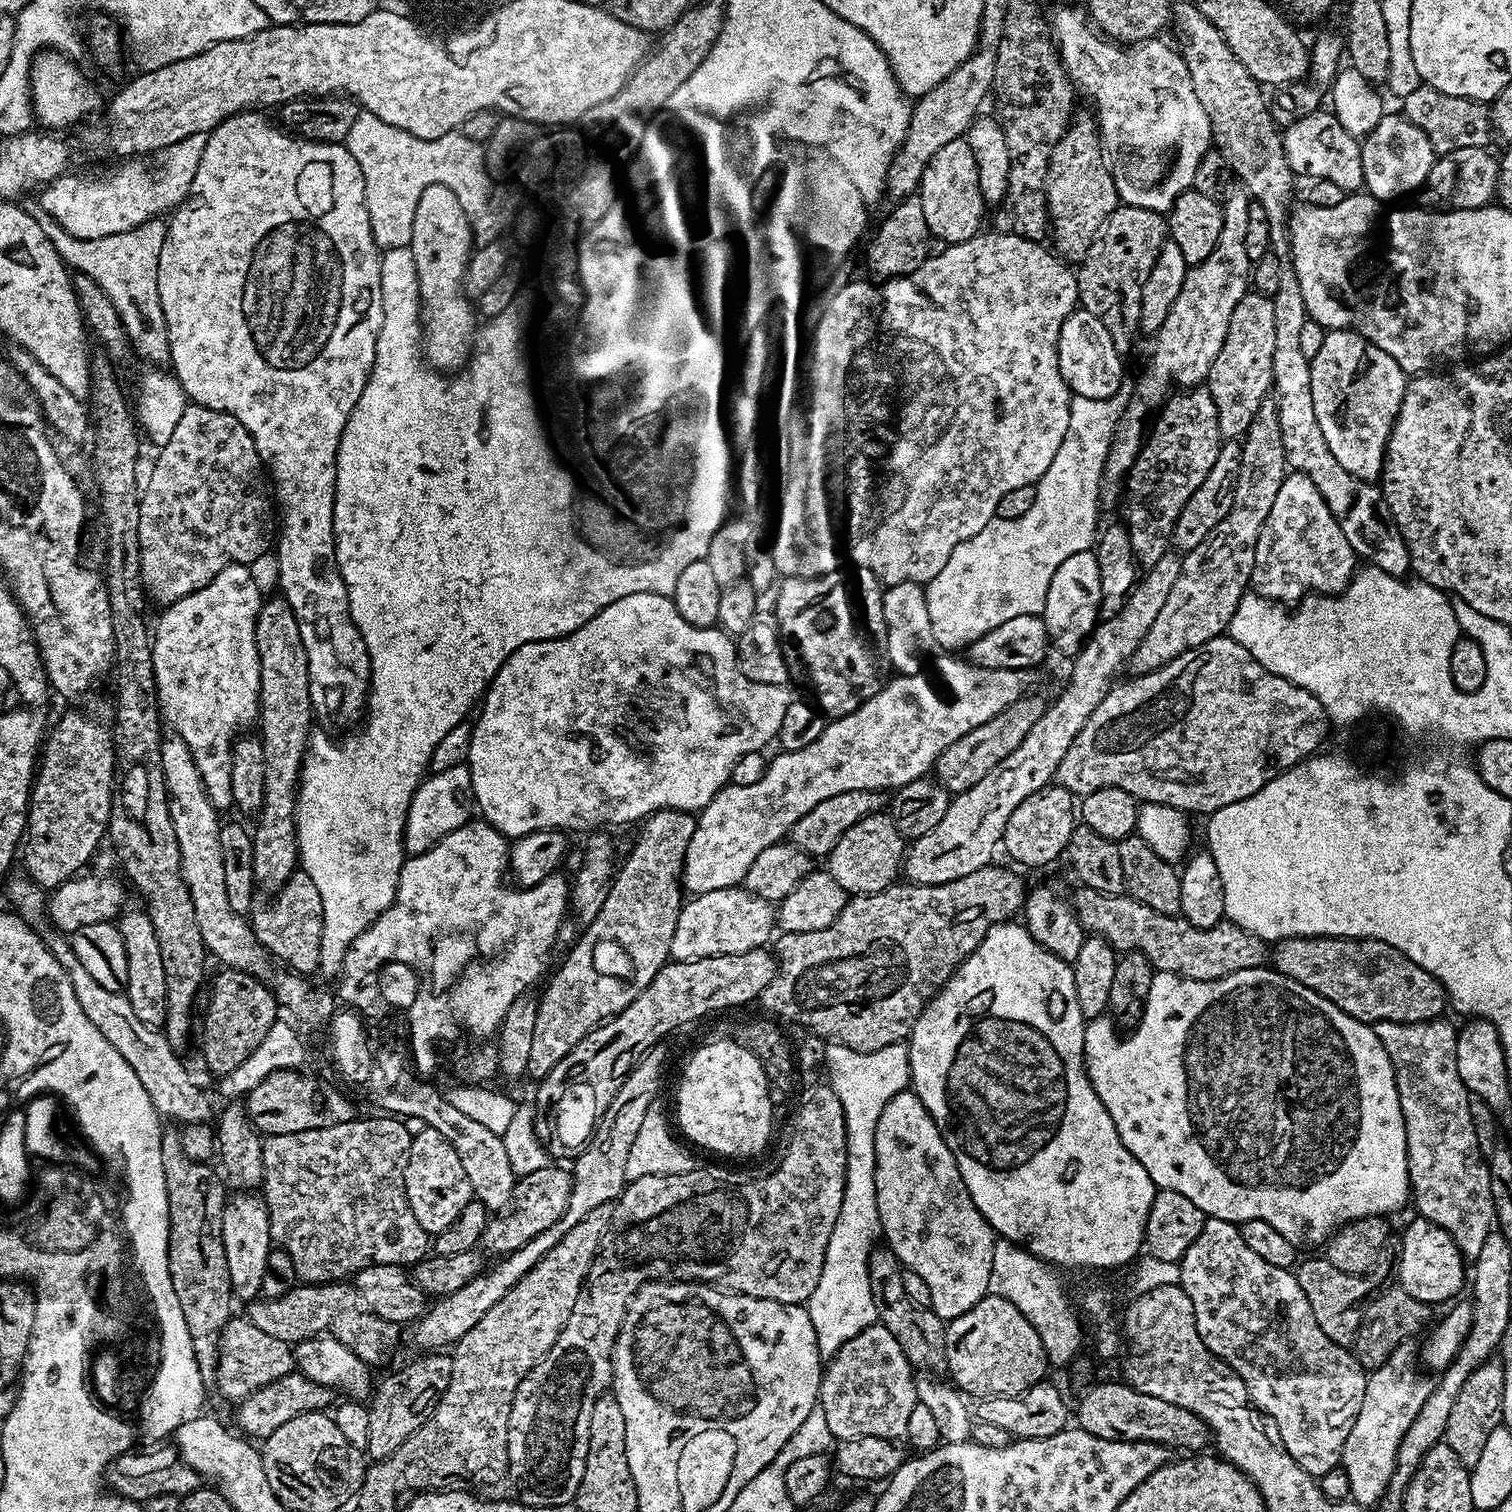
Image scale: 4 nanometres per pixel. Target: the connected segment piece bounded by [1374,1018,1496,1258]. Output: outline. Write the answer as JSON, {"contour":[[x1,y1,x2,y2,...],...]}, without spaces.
{"contour":[[1437,1018,1403,1024,1383,1020,1374,1025,1378,1038,1396,1071,1398,1098,1402,1106,1402,1118,1406,1126,1406,1150,1408,1151,1408,1182,1410,1200,1423,1219,1442,1226,1456,1239,1456,1245,1465,1257,1474,1258,1486,1242,1486,1234,1493,1231,1496,1220,1495,1199,1491,1196,1488,1161,1479,1152,1474,1124,1471,1122,1469,1091,1458,1078,1456,1065,1457,1025,1448,1018]]}

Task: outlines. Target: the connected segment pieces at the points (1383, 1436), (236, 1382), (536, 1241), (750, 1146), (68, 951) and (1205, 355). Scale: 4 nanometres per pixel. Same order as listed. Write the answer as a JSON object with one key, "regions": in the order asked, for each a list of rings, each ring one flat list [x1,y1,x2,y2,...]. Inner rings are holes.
{"regions":[[[1407,1346,1396,1348,1386,1363,1371,1369,1367,1377,1366,1394,1356,1419,1352,1421,1340,1463,1346,1478,1350,1478,1351,1499,1365,1506,1376,1506,1390,1485,1398,1448,1406,1430,1410,1430,1414,1418,1418,1418,1418,1412,1432,1396,1434,1380,1427,1371,1418,1367,1417,1357]],[[233,1318,220,1331,220,1361,216,1367,215,1387,220,1387,220,1392,228,1400,239,1402,252,1392,256,1392,262,1386,274,1382,283,1376,289,1376,296,1368,296,1358,293,1349,286,1342,278,1342,278,1338,270,1338,263,1330,258,1330,246,1318]],[[663,1047,651,1048,640,1059,639,1064,625,1076,614,1102,606,1110,603,1120,598,1125,598,1131,590,1141,590,1146,585,1148,583,1153,575,1157,574,1179,572,1182,572,1194,570,1202,560,1221,550,1230,544,1230,530,1242,526,1242,520,1249,505,1255,494,1268,489,1267,481,1272,478,1278,474,1278,462,1286,462,1290,454,1290,454,1294,439,1297,425,1311,419,1320,411,1325,412,1340,420,1347,420,1350,444,1350,447,1346,454,1346,466,1334,466,1330,478,1326,482,1314,490,1310,500,1301,516,1283,527,1274,536,1263,562,1238,571,1228,578,1226,586,1214,598,1210,604,1204,612,1204,619,1197,626,1187,626,1158,630,1158,630,1146,634,1146,634,1138,642,1127,642,1120,646,1118,646,1112,652,1104,657,1103,660,1092,660,1071,664,1068]],[[731,1038,716,1040,713,1044,704,1044,688,1060,688,1065,684,1068,684,1077,680,1080,680,1089,676,1092,676,1116,680,1119,679,1131,689,1136,700,1148,709,1148,712,1152,717,1152,720,1156,756,1156,768,1144,768,1139,772,1136,772,1096,770,1085,758,1058,750,1050,746,1050,741,1044,737,1044]],[[56,934,53,937,53,940,47,941,48,949,54,954,56,961,68,971,70,986,74,986,74,998,78,998,78,1006,82,1006,82,1014,86,1014,86,1018,90,1018,90,1022,98,1026,98,1032,114,1046,122,1058,126,1059,150,1095,151,1104,156,1112,165,1119,172,1118,178,1121,174,1122,181,1125,207,1123,213,1117,214,1108,212,1112,209,1098,176,1057,179,1055,166,1041,163,1031,143,1024,134,1015,134,1009,123,991,109,985,98,986,98,982,90,978,86,966,78,962,79,955,74,954,73,945,64,941,67,939,63,935]],[[1239,190,1228,201,1223,201,1222,234,1218,238,1214,254,1210,254,1210,258,1206,258,1201,264,1189,267,1181,293,1172,304,1165,324,1154,336,1156,353,1153,354,1148,369,1141,374,1140,381,1136,384,1136,393,1131,393,1128,407,1124,409,1120,424,1116,427,1116,435,1112,438,1112,445,1104,463,1100,502,1105,509,1112,508,1115,504,1117,507,1122,496,1122,485,1136,465,1136,459,1140,457,1140,449,1146,439,1144,419,1148,415,1151,417,1168,399,1168,387,1171,384,1200,386,1207,381,1210,366,1214,366,1214,358,1218,358,1218,350,1222,350,1222,342,1226,342,1226,334,1230,330,1230,314,1234,314,1238,302,1242,302,1242,298,1250,291,1254,262,1246,254,1246,222,1250,222,1249,203,1249,193,1244,190]]]}

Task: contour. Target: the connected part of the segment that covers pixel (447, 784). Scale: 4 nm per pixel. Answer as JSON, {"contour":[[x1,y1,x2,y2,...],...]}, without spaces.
{"contour":[[467,763,450,766,450,770,432,772,427,778,421,779,408,807,408,817,404,827,405,853,414,856,422,854,430,850,439,840,446,838,446,834,469,823,474,816,475,803,476,795,472,789,472,775]]}

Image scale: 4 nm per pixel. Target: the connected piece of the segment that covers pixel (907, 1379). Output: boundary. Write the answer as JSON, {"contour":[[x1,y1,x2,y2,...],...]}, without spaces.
{"contour":[[879,1322,870,1325,862,1334,850,1338,836,1351,835,1356,827,1361,820,1378,820,1399,818,1404,826,1412,830,1434,837,1441,854,1438,886,1438,903,1441,908,1435,910,1413,918,1403,916,1398,916,1376,906,1354,902,1354,902,1346,898,1346,898,1338,886,1330]]}

